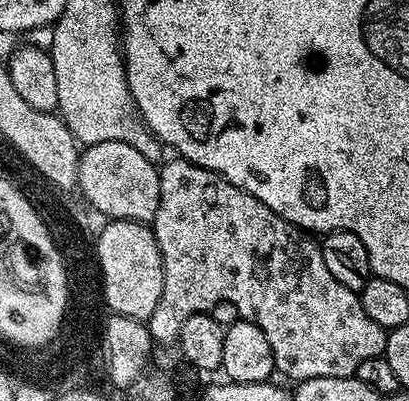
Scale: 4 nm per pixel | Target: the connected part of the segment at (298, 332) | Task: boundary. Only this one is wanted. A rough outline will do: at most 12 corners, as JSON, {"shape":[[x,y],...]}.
{"shape":[[191,161],[159,169],[174,346],[224,301],[291,383],[353,377],[388,330],[320,242]]}

